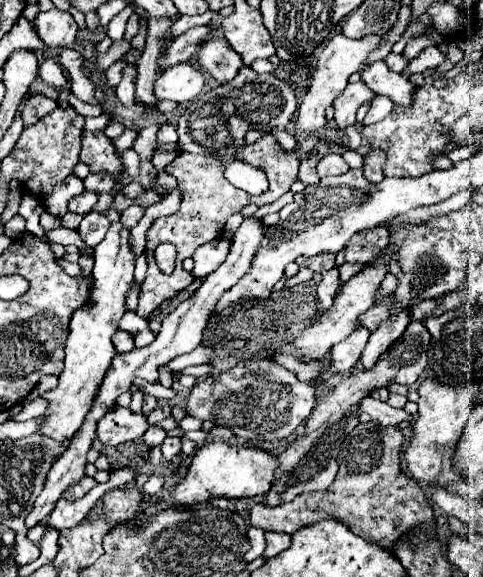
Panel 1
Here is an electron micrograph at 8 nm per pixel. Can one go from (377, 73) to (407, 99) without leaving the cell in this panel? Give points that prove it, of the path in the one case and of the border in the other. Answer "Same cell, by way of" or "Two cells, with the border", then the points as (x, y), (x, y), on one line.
Same cell, by way of (392, 86)

